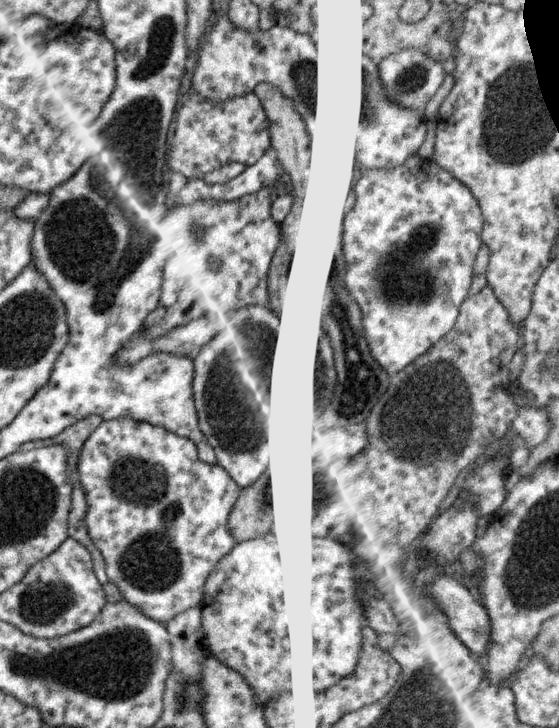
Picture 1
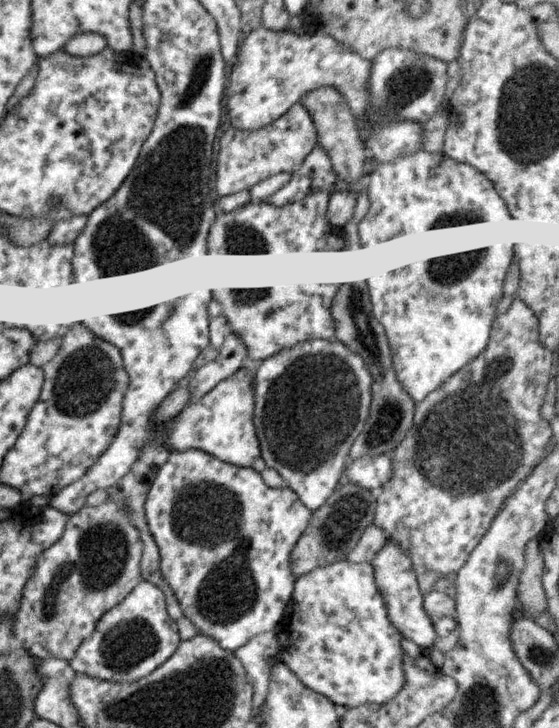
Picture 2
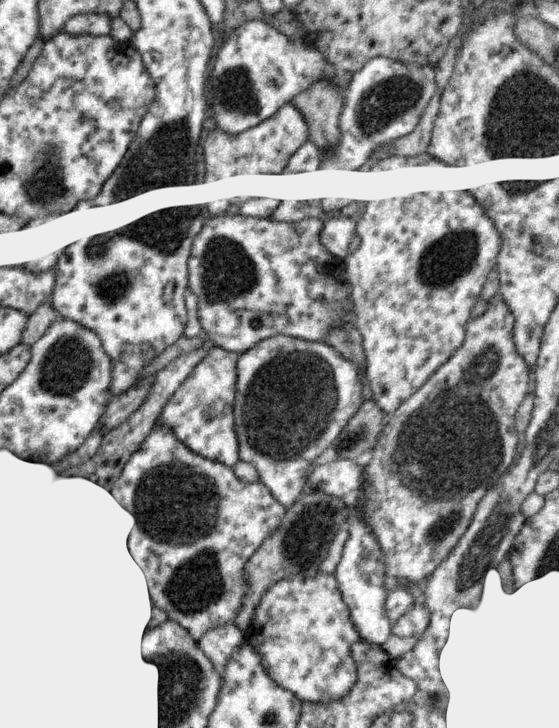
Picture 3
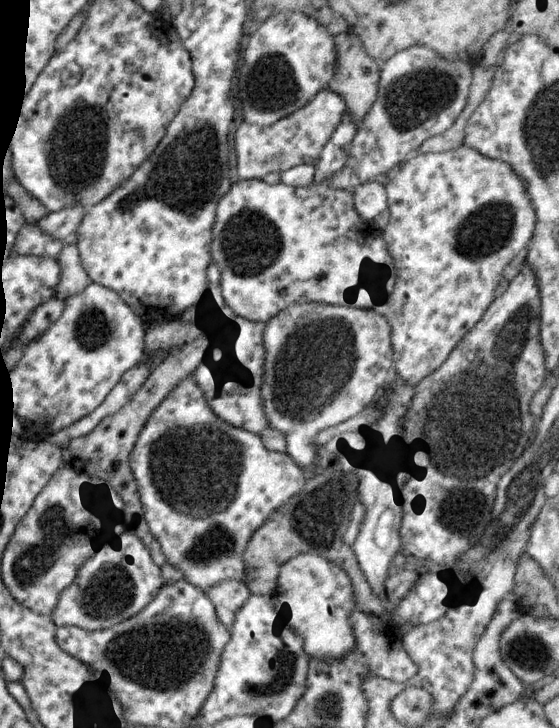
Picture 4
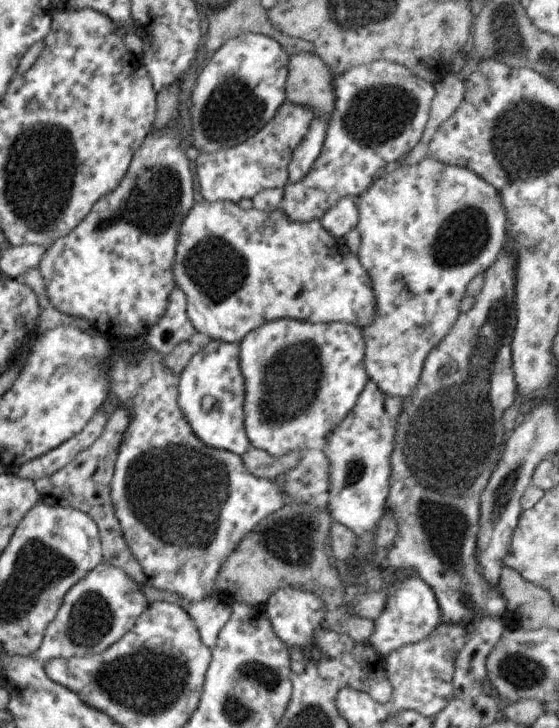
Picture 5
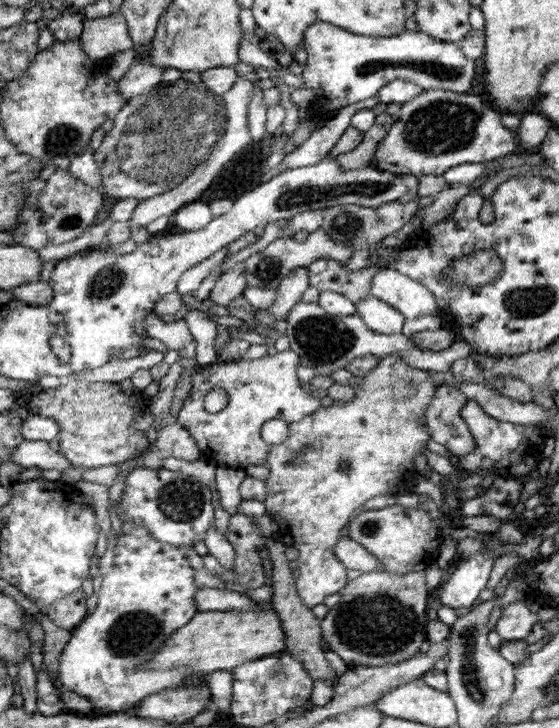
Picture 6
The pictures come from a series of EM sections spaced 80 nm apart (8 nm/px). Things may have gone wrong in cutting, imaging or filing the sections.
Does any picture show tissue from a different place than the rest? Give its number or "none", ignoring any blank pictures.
6

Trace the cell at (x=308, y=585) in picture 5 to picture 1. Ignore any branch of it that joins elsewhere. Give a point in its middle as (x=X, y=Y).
(x=254, y=513)

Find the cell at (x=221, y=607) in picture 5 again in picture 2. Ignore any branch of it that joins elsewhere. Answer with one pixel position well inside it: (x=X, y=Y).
(x=260, y=653)

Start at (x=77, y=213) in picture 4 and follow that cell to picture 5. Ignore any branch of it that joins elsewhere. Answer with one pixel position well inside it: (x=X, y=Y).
(x=13, y=261)

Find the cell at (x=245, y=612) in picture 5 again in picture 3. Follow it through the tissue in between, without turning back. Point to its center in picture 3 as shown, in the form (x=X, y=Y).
(x=251, y=716)

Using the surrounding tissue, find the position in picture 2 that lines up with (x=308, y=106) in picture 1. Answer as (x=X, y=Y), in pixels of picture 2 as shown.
(x=357, y=108)

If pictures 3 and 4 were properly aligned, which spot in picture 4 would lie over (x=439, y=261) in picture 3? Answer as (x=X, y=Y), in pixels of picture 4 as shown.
(x=468, y=237)

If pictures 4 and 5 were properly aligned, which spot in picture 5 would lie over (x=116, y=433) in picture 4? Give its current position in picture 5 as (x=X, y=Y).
(x=94, y=461)

